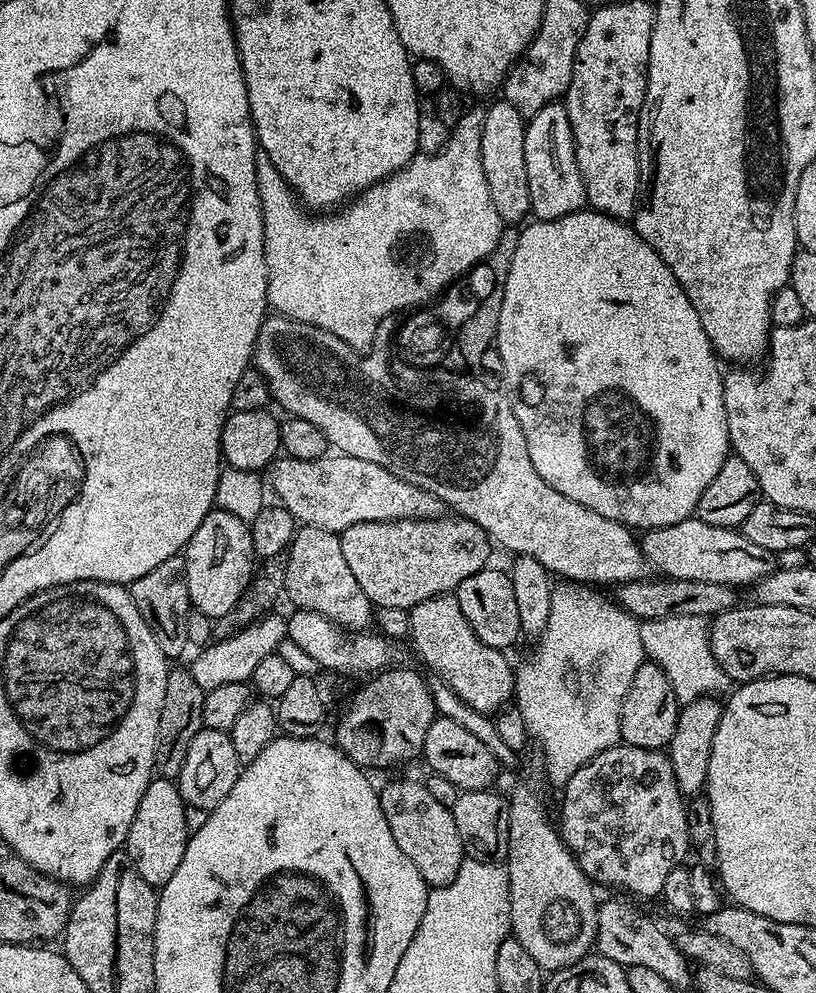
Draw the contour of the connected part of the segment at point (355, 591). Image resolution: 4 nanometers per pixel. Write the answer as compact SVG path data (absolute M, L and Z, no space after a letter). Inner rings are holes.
M309 524L297 527L296 537L292 540L292 546L286 553L288 564L283 565L283 591L293 600L296 608L309 608L326 618L330 618L340 628L345 630L364 630L373 623L374 605L366 594L362 594L362 586L358 586L346 558L342 554L342 542L339 535L327 532L321 528L315 528Z

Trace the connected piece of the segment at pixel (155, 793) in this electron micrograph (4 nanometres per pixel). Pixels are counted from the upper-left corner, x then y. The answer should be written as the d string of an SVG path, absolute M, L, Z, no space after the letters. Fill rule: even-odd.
M154 778L146 786L142 794L142 802L138 802L138 810L134 810L134 822L130 822L126 851L132 867L148 884L163 886L178 870L182 862L182 854L186 854L189 838L186 826L186 805L180 785L176 780Z

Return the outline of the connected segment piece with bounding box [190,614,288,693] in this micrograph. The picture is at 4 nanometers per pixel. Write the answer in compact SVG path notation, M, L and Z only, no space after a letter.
M267 614L260 619L253 621L240 632L224 639L217 639L215 642L201 647L200 656L196 656L190 663L190 670L194 674L194 680L198 686L202 686L204 693L216 689L218 686L227 686L229 682L243 684L251 681L254 670L266 654L277 651L288 634L288 622L282 615Z

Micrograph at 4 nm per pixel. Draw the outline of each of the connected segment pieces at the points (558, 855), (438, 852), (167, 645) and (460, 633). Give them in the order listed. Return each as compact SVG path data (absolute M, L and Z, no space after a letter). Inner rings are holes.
M520 784L510 795L508 805L508 897L510 898L511 935L530 953L545 973L551 974L560 968L578 962L593 951L596 943L596 900L597 889L587 874L580 869L564 841L561 840L557 825L548 818L544 800L528 784Z
M419 779L392 780L385 788L381 787L379 793L382 814L386 814L386 826L390 826L394 842L398 842L402 854L418 866L418 874L422 874L429 889L454 882L454 874L458 874L458 866L462 866L466 853L462 838L458 838L458 826L454 826L452 810L437 802Z
M183 555L166 558L166 562L154 566L150 574L142 574L142 578L138 578L131 584L130 591L134 598L134 606L138 606L142 618L146 618L165 656L175 658L175 656L182 655L184 648L189 647L186 620L194 610L186 582L186 562Z
M455 595L435 596L426 602L418 602L408 613L410 618L410 644L416 647L424 664L462 702L470 705L475 712L495 714L513 699L516 690L516 672L499 648L486 646L474 634L462 606L458 606Z

